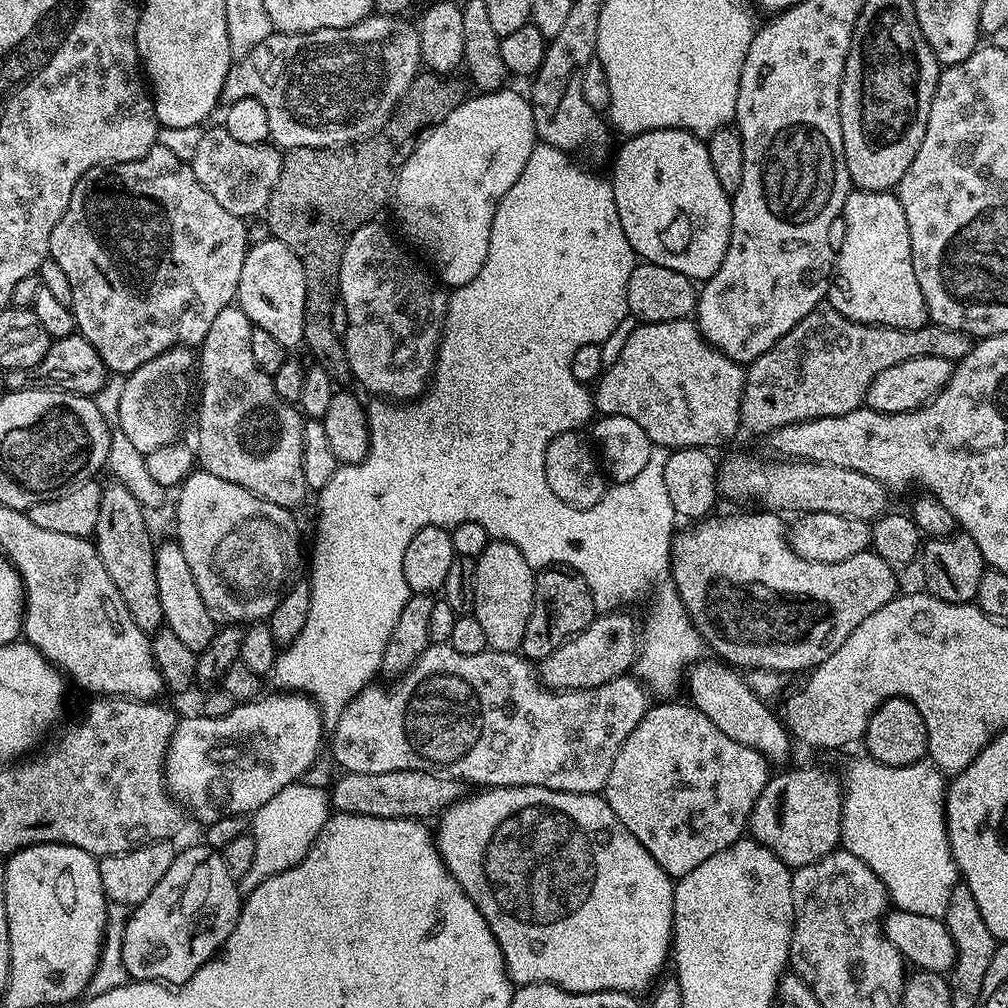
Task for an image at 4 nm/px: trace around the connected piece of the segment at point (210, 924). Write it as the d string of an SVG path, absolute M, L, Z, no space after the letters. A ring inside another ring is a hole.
M203 842L192 844L189 848L181 847L174 862L170 862L170 870L166 870L162 882L154 886L146 902L131 909L122 938L122 962L129 977L136 982L151 980L169 986L185 984L207 960L211 960L224 947L226 938L230 938L238 922L241 907L242 893L238 882L230 878L226 870L223 855Z

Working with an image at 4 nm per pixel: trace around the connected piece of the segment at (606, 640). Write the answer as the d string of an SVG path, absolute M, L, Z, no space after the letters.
M600 614L596 619L567 640L554 654L539 661L538 679L545 688L566 692L577 688L593 688L610 682L615 676L623 676L636 660L636 628L624 614Z

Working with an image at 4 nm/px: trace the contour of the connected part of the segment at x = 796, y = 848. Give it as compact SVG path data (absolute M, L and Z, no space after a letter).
M800 768L777 776L775 773L752 806L747 831L751 839L766 846L789 869L795 870L837 851L841 803L842 788L837 777L835 780L820 768Z

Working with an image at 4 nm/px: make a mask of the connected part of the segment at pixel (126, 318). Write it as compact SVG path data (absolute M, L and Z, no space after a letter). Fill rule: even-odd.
M159 146L150 149L146 155L134 162L92 168L76 183L70 194L70 206L66 206L62 218L50 234L48 254L50 259L58 262L58 266L62 266L62 271L66 273L66 279L70 282L70 307L72 316L76 319L79 335L86 337L90 346L94 346L109 373L127 374L150 362L150 358L158 358L158 354L169 352L172 348L199 346L203 342L206 330L210 330L214 318L218 318L218 314L222 314L222 310L236 300L238 278L242 278L242 262L250 247L250 239L248 240L244 224L245 221L241 217L230 214L230 210L224 209L215 200L214 194L210 194L210 190L206 190L206 186L198 182L191 163L176 158L170 150Z

